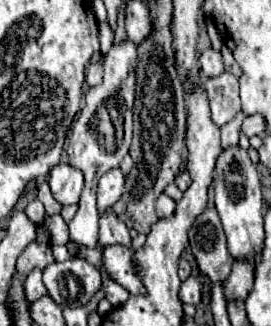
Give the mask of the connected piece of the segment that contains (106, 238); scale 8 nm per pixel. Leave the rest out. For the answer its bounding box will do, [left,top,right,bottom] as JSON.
[99,210,131,248]

